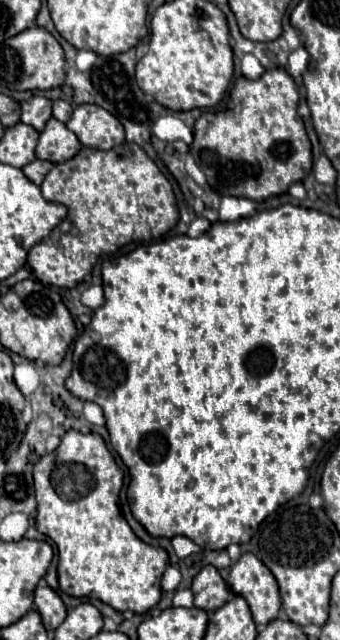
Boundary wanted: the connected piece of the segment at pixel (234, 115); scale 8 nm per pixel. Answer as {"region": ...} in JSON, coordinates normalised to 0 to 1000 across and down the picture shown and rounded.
{"region":[[[788,108],[765,123],[735,127],[706,120],[676,145],[671,170],[653,177],[594,177],[571,195],[565,242],[576,258],[612,280],[612,289],[641,305],[724,308],[741,314],[776,314],[847,298],[871,283],[888,283],[918,267],[918,227],[900,211],[894,192],[876,183],[876,136],[841,108]]]}

